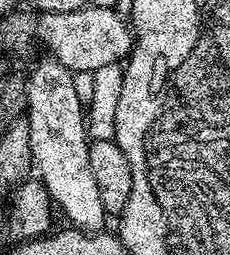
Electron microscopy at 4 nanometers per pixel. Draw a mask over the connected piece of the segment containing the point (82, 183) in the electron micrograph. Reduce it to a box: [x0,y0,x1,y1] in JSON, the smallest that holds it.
[25,59,107,233]

